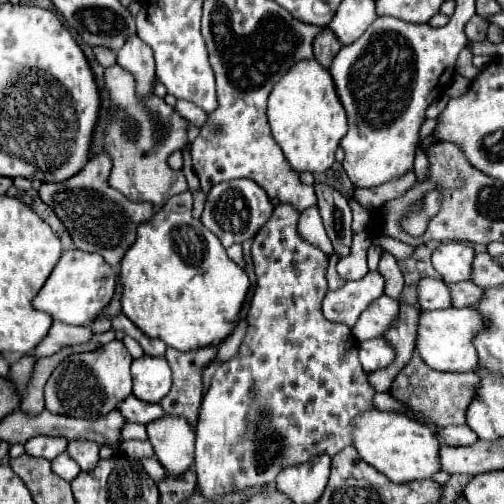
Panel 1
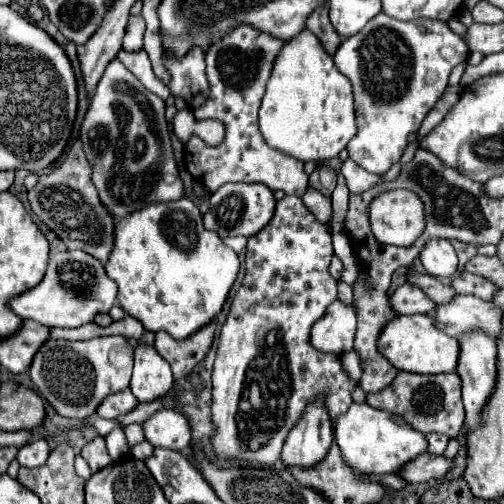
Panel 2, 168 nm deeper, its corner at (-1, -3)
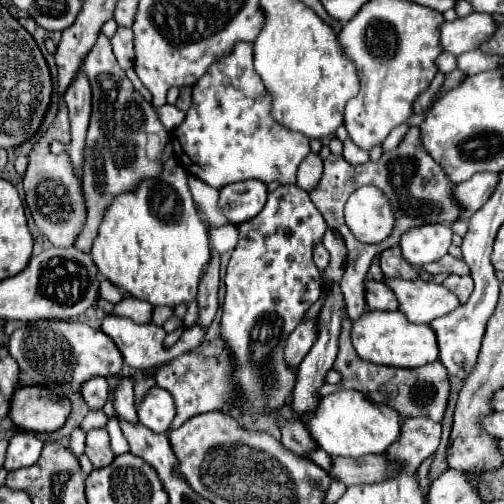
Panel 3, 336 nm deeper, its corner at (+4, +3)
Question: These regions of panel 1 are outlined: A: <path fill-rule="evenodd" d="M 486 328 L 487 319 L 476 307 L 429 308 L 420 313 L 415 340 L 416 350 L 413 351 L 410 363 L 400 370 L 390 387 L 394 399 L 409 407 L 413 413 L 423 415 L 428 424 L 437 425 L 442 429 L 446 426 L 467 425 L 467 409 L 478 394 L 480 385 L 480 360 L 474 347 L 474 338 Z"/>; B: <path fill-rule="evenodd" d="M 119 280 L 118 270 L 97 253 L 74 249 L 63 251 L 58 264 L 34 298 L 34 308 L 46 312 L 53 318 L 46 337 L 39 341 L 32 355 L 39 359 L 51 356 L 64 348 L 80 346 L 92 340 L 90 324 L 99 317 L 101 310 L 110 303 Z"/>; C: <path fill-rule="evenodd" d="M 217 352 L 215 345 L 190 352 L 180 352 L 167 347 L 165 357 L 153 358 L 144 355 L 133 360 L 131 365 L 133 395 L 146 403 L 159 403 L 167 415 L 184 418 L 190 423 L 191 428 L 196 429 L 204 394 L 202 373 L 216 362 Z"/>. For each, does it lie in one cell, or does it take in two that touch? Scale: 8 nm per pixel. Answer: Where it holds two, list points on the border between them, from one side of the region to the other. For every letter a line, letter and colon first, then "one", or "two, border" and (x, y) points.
A: two, border (416, 350), (420, 358), (435, 369), (454, 372), (477, 371)
B: two, border (53, 320), (58, 319), (68, 324), (89, 325)
C: two, border (165, 356), (171, 372), (172, 382), (169, 390), (158, 402)

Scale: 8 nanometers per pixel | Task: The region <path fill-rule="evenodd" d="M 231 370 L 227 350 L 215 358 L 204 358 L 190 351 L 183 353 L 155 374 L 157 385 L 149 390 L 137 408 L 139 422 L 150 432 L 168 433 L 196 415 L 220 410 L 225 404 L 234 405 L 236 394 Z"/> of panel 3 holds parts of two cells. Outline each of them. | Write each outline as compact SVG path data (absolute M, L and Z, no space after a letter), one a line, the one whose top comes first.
M223 350L220 356L215 358L204 358L189 351L164 364L155 374L155 379L157 385L169 391L174 400L176 416L170 430L180 427L196 415L220 410L225 404L234 405L236 394L231 370L227 350Z
M158 385L152 387L137 408L141 425L156 434L168 433L176 416L176 407L169 391Z

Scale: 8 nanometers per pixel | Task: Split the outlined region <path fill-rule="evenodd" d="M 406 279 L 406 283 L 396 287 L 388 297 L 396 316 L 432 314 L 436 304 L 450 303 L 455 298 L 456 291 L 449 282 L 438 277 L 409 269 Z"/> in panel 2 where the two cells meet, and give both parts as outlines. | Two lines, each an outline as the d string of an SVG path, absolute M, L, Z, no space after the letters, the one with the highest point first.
M409 269L406 279L407 283L418 286L436 304L450 303L455 298L456 291L450 287L449 282L438 277L422 275Z
M407 282L400 287L396 287L388 298L390 307L396 313L396 316L432 314L436 307L436 303L426 297L418 286L413 286Z

